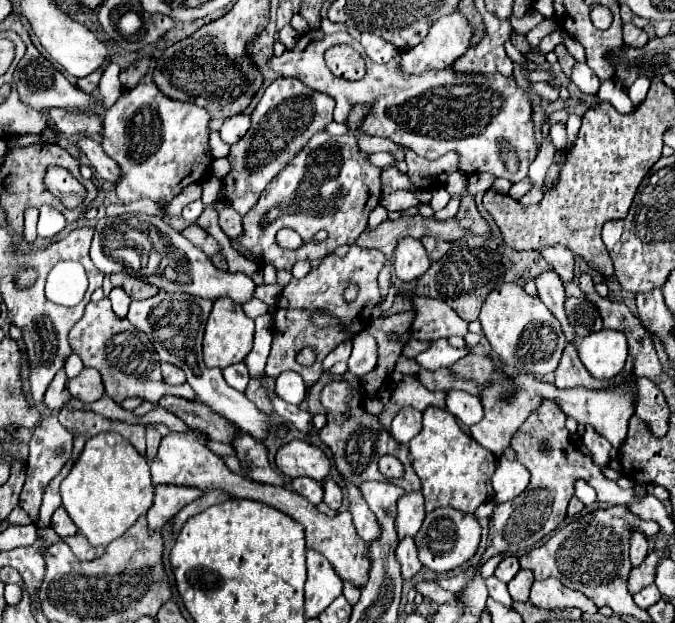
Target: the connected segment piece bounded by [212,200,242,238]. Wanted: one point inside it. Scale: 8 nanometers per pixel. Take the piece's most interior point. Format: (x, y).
(230, 222)

